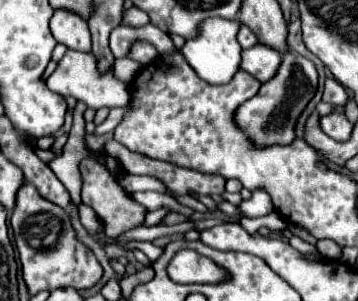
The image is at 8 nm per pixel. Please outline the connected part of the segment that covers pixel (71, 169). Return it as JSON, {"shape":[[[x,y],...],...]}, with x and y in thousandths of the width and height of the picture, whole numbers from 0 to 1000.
{"shape":[[[215,336],[209,375],[204,375],[204,449],[193,449],[170,515],[137,542],[142,568],[159,581],[159,595],[187,621],[198,641],[198,661],[209,681],[226,681],[226,581],[221,581],[221,542],[243,522],[265,522],[260,502],[249,502],[237,475],[237,402],[232,402],[232,369],[243,349]]]}

